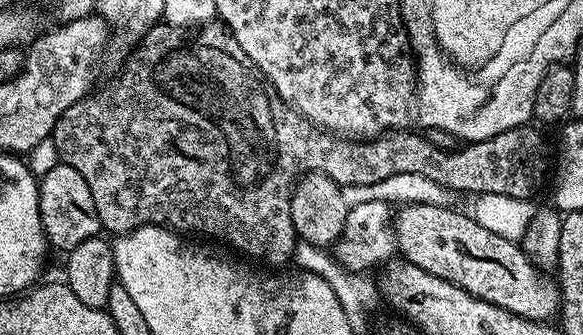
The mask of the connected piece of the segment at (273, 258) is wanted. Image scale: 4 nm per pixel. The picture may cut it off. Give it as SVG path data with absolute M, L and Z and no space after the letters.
M157 23L152 26L151 29L148 30L147 33L144 34L143 37L139 38L136 50L133 51L132 54L128 57L128 62L124 65L124 70L120 73L120 78L117 79L116 82L113 83L112 86L109 87L108 93L99 93L99 91L93 92L91 95L84 97L78 103L74 103L74 107L70 107L63 115L58 119L58 123L52 128L51 139L53 143L57 145L57 155L59 157L59 164L61 165L69 165L70 167L74 167L74 171L78 171L78 175L82 175L82 179L86 179L86 183L90 187L90 195L94 195L94 207L98 207L98 219L100 220L101 226L105 230L109 229L112 232L112 235L119 235L121 233L129 233L130 231L134 231L138 227L142 227L143 225L163 225L181 235L189 235L188 233L201 233L204 237L213 237L216 241L225 241L228 245L233 245L234 248L237 249L240 253L245 253L248 257L253 257L256 261L265 261L268 265L280 265L276 267L284 267L289 264L293 260L293 253L295 251L296 244L298 242L298 238L296 236L296 228L294 227L294 219L290 215L290 203L292 202L292 191L297 182L297 180L304 176L306 173L325 173L327 177L330 179L334 179L337 185L343 187L345 185L356 185L356 184L370 184L370 183L379 183L384 179L388 179L392 175L401 175L401 174L413 174L417 173L418 175L424 175L427 179L432 179L434 182L438 184L444 185L446 188L455 191L457 194L461 193L472 193L471 195L479 195L482 193L493 193L494 195L510 195L514 199L522 199L523 201L527 201L529 199L535 198L535 193L539 191L540 188L544 185L544 180L549 180L550 177L550 163L548 167L548 149L544 146L544 137L539 133L536 129L531 129L531 124L525 124L522 126L518 126L516 129L508 130L504 134L499 134L498 136L490 139L486 139L482 142L474 142L472 144L461 144L459 147L461 149L452 149L447 153L446 150L443 149L440 145L435 145L432 141L427 141L426 138L423 137L425 134L423 132L420 133L408 133L409 131L393 131L382 137L373 137L366 141L356 141L353 143L351 140L338 137L335 133L328 133L324 129L320 129L316 125L311 125L307 119L301 113L297 113L296 110L292 109L289 105L282 100L281 97L276 93L275 87L273 87L269 81L267 81L262 75L262 71L258 71L258 67L255 63L250 59L250 55L246 55L246 51L242 51L242 47L238 47L238 43L233 40L229 40L227 42L228 49L224 45L211 45L210 42L204 41L183 41L181 30L173 29L171 25L166 25L163 23Z

